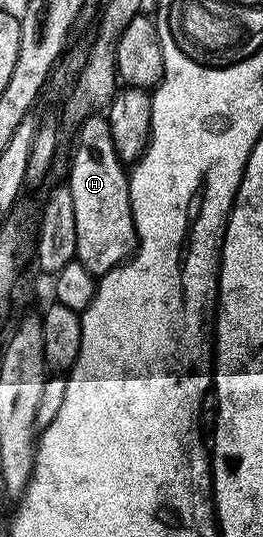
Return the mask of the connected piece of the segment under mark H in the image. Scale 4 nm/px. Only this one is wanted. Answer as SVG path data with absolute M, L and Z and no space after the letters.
M91 115L77 129L78 142L74 145L68 178L76 215L76 259L95 279L101 279L108 271L119 268L136 245L130 178L127 166L118 156L110 122L105 116Z

